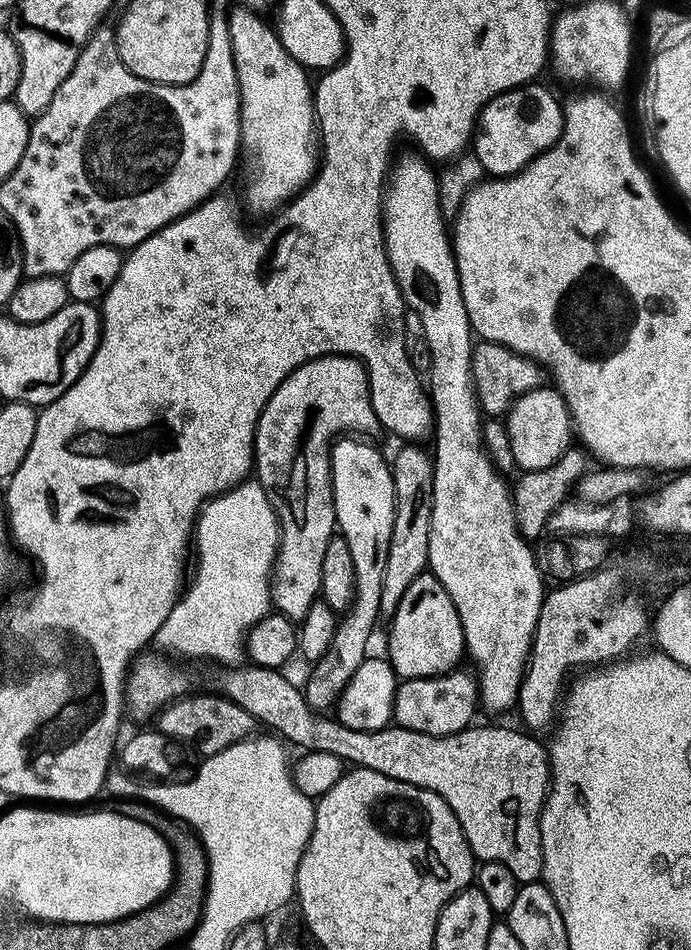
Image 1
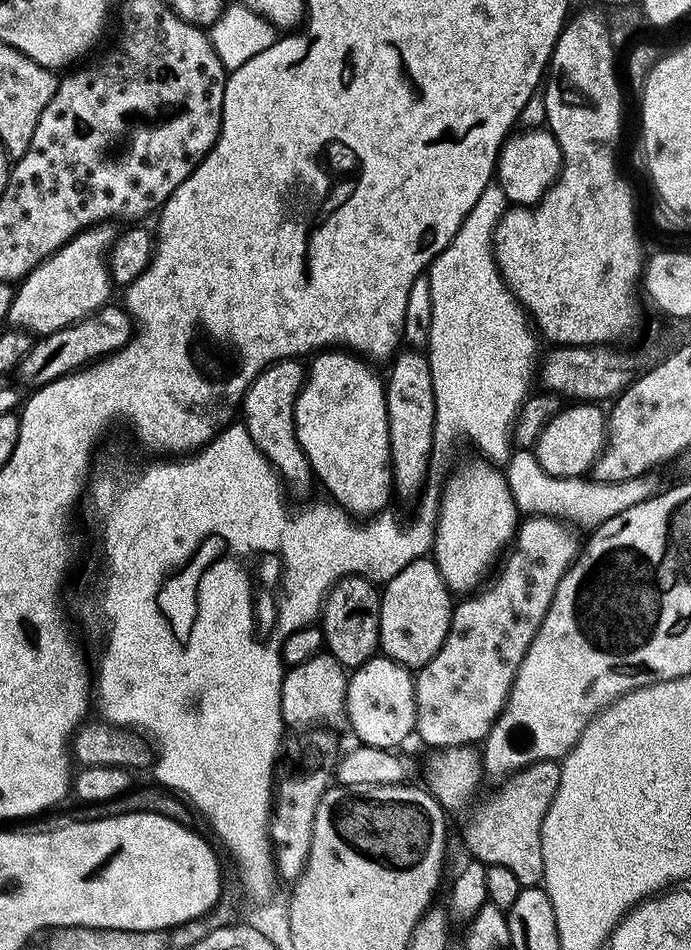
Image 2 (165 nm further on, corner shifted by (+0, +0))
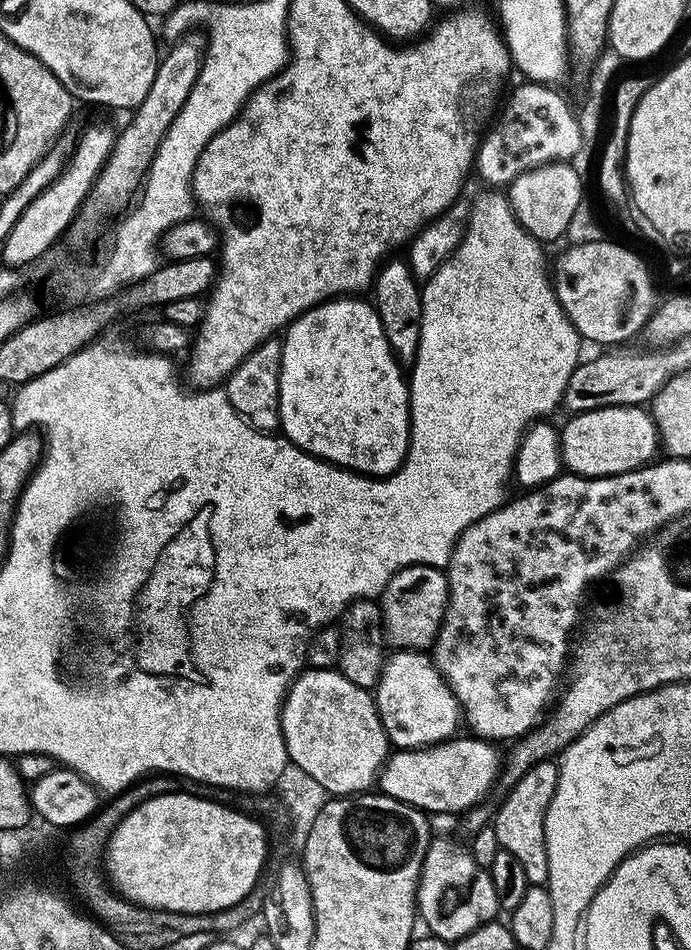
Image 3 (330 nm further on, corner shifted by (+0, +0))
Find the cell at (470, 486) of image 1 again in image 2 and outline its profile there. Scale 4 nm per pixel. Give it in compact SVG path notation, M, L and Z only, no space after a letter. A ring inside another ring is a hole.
M484 458L475 459L468 460L453 470L452 477L444 484L444 493L440 496L440 502L438 501L439 516L436 519L434 559L442 578L449 589L456 594L459 592L468 594L479 589L482 581L493 571L497 563L496 551L504 547L507 549L518 532L518 519L516 520L518 500L514 495L513 485L508 484L505 473L495 463Z

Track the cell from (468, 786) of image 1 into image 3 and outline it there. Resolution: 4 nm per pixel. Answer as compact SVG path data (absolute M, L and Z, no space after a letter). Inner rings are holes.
M543 760L519 780L511 785L508 796L508 809L495 813L494 827L499 847L505 852L514 854L518 862L522 862L522 870L526 870L526 878L533 885L540 886L548 878L548 859L544 849L544 819L548 803L554 798L554 790L558 786L559 767L552 760Z

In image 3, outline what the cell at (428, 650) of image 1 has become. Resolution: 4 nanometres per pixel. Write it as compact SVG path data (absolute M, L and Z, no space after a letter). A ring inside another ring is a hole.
M413 564L410 568L403 568L401 572L396 572L390 578L390 582L384 587L384 591L378 600L380 610L384 614L384 630L389 641L396 643L395 647L400 650L424 650L435 645L436 635L440 632L440 627L444 625L444 613L448 610L448 578L441 569L431 568L428 564Z

